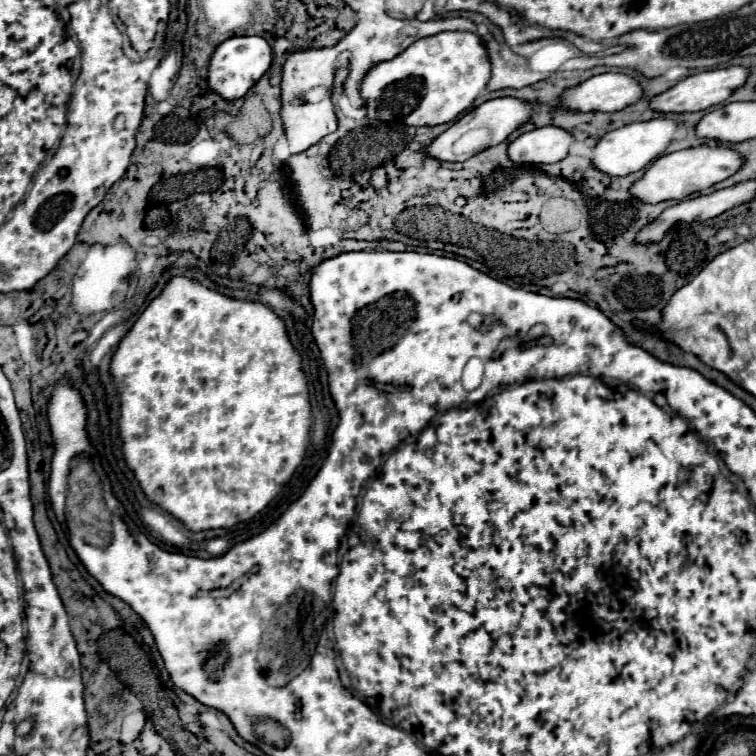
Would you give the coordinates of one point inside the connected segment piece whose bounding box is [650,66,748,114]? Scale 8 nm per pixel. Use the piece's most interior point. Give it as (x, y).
(699, 92)

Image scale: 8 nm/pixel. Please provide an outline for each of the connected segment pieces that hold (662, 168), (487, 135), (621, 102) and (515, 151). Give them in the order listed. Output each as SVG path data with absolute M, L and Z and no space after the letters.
M698 146L698 148L664 154L650 164L650 168L644 172L644 176L640 180L636 180L636 184L632 184L630 192L642 204L658 204L664 200L684 200L686 196L690 196L694 192L700 192L704 188L710 188L716 182L726 180L742 166L742 162L744 160L738 156L738 152L734 152L732 148L722 148L722 146L720 148Z
M516 98L488 100L488 102L480 104L478 108L474 108L472 112L458 118L446 132L436 136L424 148L424 154L430 158L436 158L436 160L442 160L442 162L464 162L464 160L472 158L474 154L504 142L520 124L528 122L530 112L532 112L532 104L524 102L524 100L516 100Z
M600 74L566 88L556 108L568 112L616 112L634 104L640 94L638 82L626 74Z
M544 126L520 134L508 144L508 158L516 164L552 164L562 160L572 144L572 136L556 126Z

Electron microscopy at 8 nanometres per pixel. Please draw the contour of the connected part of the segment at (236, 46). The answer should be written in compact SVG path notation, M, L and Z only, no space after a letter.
M260 36L228 38L220 46L216 46L216 50L210 58L208 86L212 92L216 92L224 100L238 100L260 80L260 76L270 68L270 62L272 62L272 50L264 38L260 38Z

